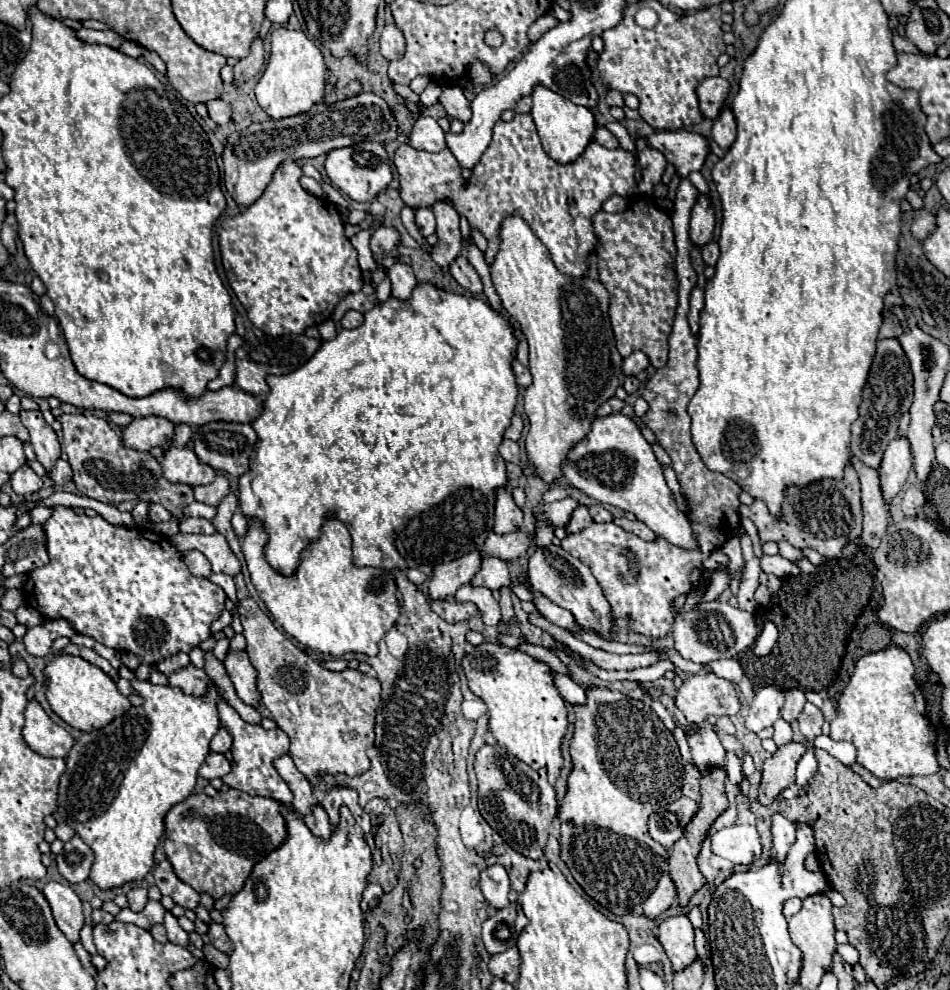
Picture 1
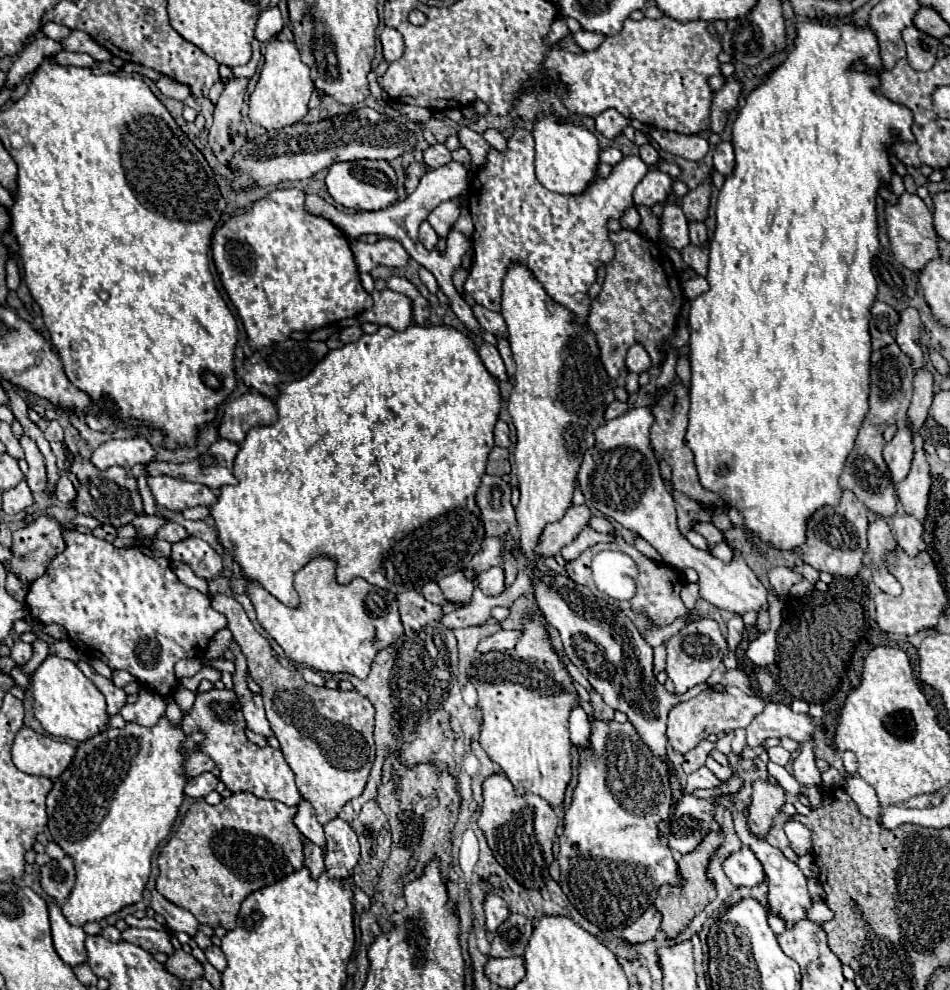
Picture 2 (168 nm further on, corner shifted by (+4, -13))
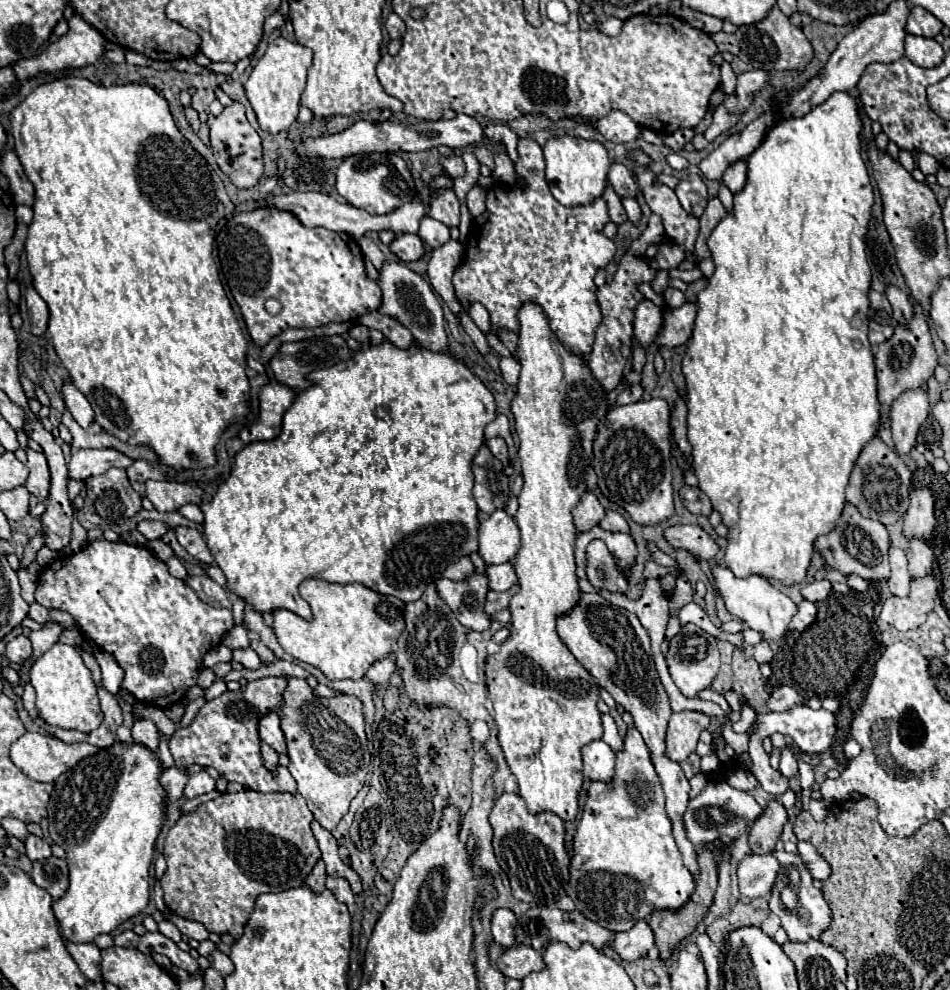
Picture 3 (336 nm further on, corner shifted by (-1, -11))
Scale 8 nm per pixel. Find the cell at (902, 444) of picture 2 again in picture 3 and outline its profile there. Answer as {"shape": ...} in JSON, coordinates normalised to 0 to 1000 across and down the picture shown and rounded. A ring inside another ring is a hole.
{"shape":[[[976,390],[953,394],[938,410],[936,426],[940,436],[942,455],[946,459],[957,459],[963,451],[965,436],[978,420],[978,398]]]}

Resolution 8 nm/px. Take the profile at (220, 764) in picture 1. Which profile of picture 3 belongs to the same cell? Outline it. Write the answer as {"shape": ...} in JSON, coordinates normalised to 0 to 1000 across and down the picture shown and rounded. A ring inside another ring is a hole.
{"shape":[[[212,778],[212,780],[199,782],[199,788],[197,788],[193,804],[195,806],[205,806],[205,804],[212,804],[216,800],[222,800],[224,796],[226,796],[226,788],[218,780]]]}

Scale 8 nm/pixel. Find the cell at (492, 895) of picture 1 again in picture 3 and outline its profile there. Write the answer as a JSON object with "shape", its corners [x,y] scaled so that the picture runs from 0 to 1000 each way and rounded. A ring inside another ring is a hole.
{"shape":[[[534,917],[521,919],[519,929],[517,929],[519,949],[523,954],[527,954],[527,958],[532,958],[532,960],[542,956],[542,933],[544,933],[544,927],[538,919],[534,919]]]}

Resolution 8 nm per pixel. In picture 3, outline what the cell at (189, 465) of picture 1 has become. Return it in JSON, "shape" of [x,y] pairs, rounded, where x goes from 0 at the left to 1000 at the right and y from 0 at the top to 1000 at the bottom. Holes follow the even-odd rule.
{"shape":[[[157,485],[153,487],[153,501],[159,505],[165,517],[184,517],[193,509],[212,509],[214,495],[209,491],[178,487],[178,485]]]}

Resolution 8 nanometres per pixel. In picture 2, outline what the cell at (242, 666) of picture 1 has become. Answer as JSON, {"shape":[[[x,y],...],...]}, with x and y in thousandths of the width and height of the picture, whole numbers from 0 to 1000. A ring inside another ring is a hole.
{"shape":[[[246,655],[246,669],[248,669],[248,679],[244,683],[244,689],[246,689],[246,699],[251,703],[251,713],[257,721],[257,727],[259,727],[259,733],[276,743],[286,743],[286,737],[284,737],[284,731],[278,723],[278,713],[276,713],[276,703],[265,699],[261,695],[261,689],[259,689],[259,667],[257,667],[257,661]]]}

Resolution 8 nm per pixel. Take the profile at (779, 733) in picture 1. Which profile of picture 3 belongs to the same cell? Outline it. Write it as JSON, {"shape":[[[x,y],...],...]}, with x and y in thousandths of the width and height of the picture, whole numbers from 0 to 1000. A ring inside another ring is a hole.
{"shape":[[[824,756],[824,762],[822,762],[822,774],[820,774],[820,778],[822,778],[828,786],[839,784],[839,768],[837,768],[837,764],[835,764],[828,756]]]}

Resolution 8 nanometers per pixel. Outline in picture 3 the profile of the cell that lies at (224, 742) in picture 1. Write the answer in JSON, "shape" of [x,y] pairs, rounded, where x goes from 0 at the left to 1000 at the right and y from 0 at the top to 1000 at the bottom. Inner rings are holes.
{"shape":[[[180,774],[176,776],[169,786],[167,786],[172,798],[174,798],[174,810],[176,812],[182,812],[186,808],[191,808],[191,802],[193,802],[193,796],[197,792],[197,782],[193,780],[193,776],[186,776],[186,774]]]}

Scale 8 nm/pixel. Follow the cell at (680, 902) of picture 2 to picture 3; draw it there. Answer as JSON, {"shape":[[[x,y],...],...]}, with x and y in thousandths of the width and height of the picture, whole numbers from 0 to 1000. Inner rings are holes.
{"shape":[[[740,857],[740,859],[736,861],[736,865],[734,865],[734,871],[736,871],[738,883],[736,883],[734,889],[732,889],[734,895],[732,895],[732,901],[729,901],[727,909],[725,909],[717,919],[711,919],[711,921],[706,921],[706,919],[692,919],[692,921],[687,921],[687,923],[683,925],[683,929],[681,929],[681,933],[685,935],[685,939],[687,939],[687,943],[689,943],[689,954],[692,954],[692,958],[694,958],[694,968],[696,968],[696,970],[704,970],[706,964],[708,964],[708,960],[711,960],[725,943],[729,943],[729,939],[732,939],[734,933],[742,927],[742,923],[744,923],[744,919],[746,919],[748,911],[751,911],[751,903],[753,903],[753,899],[755,899],[755,871],[753,871],[753,867],[751,867],[751,861],[744,859],[744,857]]]}

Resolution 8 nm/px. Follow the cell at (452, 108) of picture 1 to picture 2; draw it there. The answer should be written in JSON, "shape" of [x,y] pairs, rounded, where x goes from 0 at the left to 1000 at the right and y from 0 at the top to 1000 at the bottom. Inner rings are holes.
{"shape":[[[482,125],[482,141],[495,154],[497,170],[503,172],[509,166],[509,154],[516,149],[516,145],[503,133],[499,133],[499,131],[495,131],[493,127],[486,127],[486,125]]]}

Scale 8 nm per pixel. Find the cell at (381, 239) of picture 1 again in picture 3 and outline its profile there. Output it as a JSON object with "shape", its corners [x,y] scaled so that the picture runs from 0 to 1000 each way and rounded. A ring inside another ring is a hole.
{"shape":[[[420,236],[412,244],[412,255],[416,255],[424,265],[435,265],[449,255],[449,248],[439,236]]]}

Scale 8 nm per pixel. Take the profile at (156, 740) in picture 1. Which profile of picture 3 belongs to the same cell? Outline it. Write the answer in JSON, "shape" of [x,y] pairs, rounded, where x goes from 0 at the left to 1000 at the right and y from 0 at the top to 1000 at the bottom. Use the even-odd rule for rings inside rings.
{"shape":[[[121,749],[100,764],[87,766],[58,788],[49,812],[52,844],[71,861],[73,897],[66,907],[56,911],[60,937],[71,952],[98,952],[104,943],[117,943],[127,931],[148,923],[157,911],[157,875],[161,855],[172,834],[174,798],[167,792],[169,774],[163,760],[153,754]]]}

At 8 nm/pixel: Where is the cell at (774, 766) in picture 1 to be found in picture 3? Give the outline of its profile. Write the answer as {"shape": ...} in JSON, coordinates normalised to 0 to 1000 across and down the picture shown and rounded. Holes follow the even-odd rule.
{"shape":[[[814,808],[807,812],[805,822],[793,830],[788,836],[788,855],[793,863],[809,863],[816,859],[816,853],[822,844],[822,838],[828,830],[828,818],[822,810]]]}

